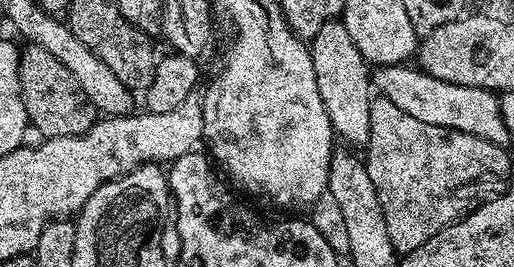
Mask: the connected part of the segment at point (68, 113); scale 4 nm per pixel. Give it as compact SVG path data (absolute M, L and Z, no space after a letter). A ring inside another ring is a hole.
M29 43L20 54L20 93L29 125L41 132L41 137L53 140L67 136L82 136L96 125L98 109L78 86L78 78L50 50L41 44Z

